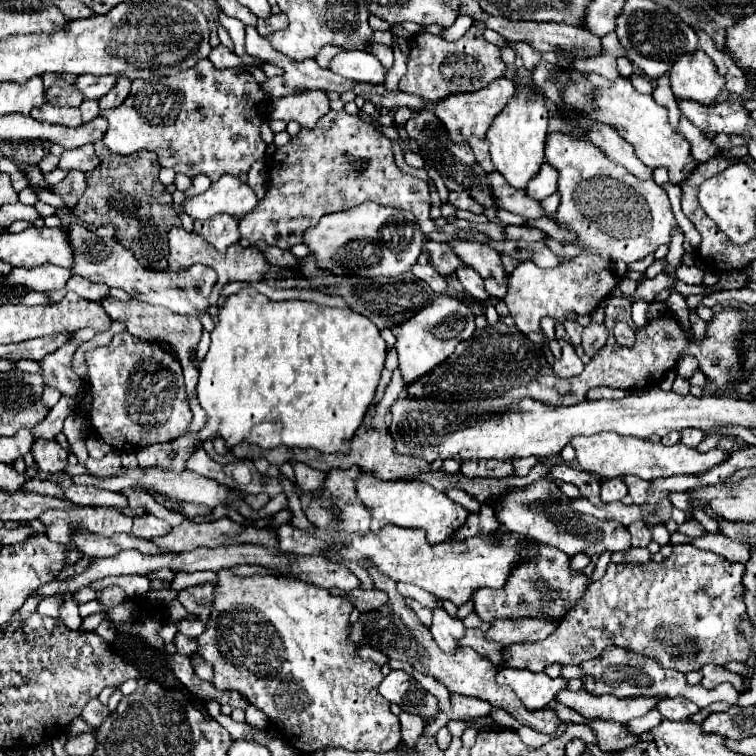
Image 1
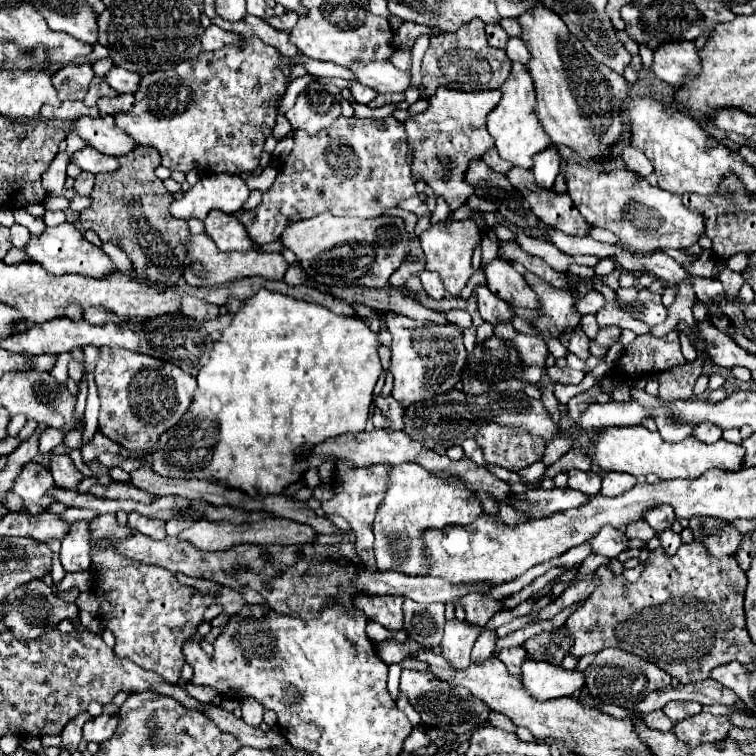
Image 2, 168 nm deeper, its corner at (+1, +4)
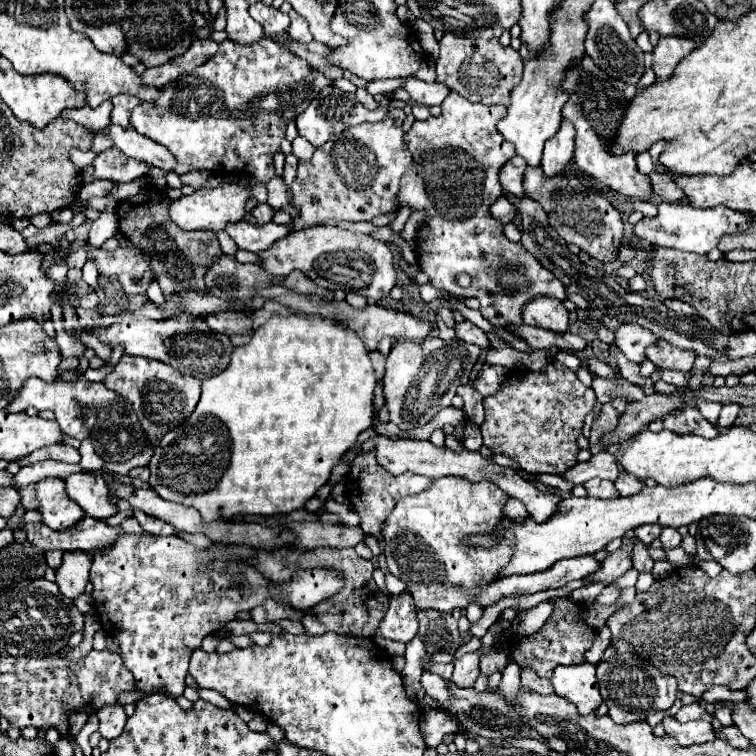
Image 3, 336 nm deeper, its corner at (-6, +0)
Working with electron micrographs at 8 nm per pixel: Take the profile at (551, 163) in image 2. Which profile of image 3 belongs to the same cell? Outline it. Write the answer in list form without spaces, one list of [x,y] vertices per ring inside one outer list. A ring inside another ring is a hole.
[[[562,122],[556,136],[552,136],[544,146],[542,170],[546,176],[560,174],[574,154],[574,130],[570,122]]]

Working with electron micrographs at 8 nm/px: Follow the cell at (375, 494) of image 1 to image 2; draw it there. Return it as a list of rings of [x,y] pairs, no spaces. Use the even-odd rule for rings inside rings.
[[[417,464],[393,466],[389,478],[389,490],[373,522],[377,568],[397,570],[409,576],[427,576],[429,560],[425,558],[425,542],[421,542],[421,534],[429,528],[445,528],[447,524],[471,524],[483,514],[481,500],[477,492],[469,490],[463,480],[449,472],[439,472],[437,476]]]

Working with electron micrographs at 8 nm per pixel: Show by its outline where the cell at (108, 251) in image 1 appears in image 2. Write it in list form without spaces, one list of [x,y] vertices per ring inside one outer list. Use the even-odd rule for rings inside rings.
[[[193,296],[183,298],[181,310],[185,316],[189,316],[193,320],[215,320],[219,316],[219,306],[209,304],[201,298],[193,298]]]

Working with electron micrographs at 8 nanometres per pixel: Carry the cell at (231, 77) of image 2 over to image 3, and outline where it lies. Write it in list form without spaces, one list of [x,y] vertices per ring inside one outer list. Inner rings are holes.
[[[266,36],[252,44],[224,40],[216,56],[212,56],[202,68],[196,68],[194,72],[180,76],[176,82],[162,86],[160,94],[164,98],[160,98],[158,104],[140,102],[132,110],[130,124],[132,128],[136,128],[136,132],[166,146],[174,154],[174,172],[178,176],[188,174],[192,170],[208,170],[218,172],[222,176],[246,174],[256,176],[260,182],[268,182],[274,176],[272,156],[280,150],[280,142],[286,132],[286,122],[304,112],[308,102],[324,86],[330,86],[330,80],[324,74],[312,70],[304,60],[300,60],[284,46],[276,44]]]

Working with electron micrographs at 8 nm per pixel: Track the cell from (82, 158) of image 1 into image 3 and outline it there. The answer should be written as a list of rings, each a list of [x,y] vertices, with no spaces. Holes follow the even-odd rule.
[[[108,148],[100,152],[94,158],[92,166],[94,166],[94,179],[107,179],[112,182],[132,182],[150,172],[150,168],[144,162],[126,158],[116,148]]]

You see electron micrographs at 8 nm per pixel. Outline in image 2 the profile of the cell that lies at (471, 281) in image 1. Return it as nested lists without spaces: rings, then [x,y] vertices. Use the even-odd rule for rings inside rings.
[[[479,286],[475,292],[477,292],[479,312],[485,322],[489,322],[491,326],[497,326],[501,322],[511,322],[515,312],[511,310],[511,306],[507,302],[503,302],[495,294],[491,294],[487,286]]]

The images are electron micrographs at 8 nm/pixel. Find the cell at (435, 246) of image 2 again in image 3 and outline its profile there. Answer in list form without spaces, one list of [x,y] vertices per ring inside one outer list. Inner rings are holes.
[[[450,92],[448,98],[442,102],[440,116],[436,118],[430,116],[424,122],[416,120],[412,128],[406,132],[406,142],[414,158],[414,168],[408,170],[408,174],[404,174],[404,182],[400,188],[402,206],[426,210],[426,220],[420,226],[416,240],[420,270],[426,272],[430,284],[440,290],[446,290],[454,296],[478,298],[482,316],[494,326],[504,326],[508,322],[522,322],[520,302],[524,302],[524,298],[528,300],[534,298],[536,294],[552,296],[558,300],[566,298],[564,284],[550,270],[540,266],[540,262],[536,262],[536,258],[532,258],[532,254],[528,254],[528,250],[524,250],[520,242],[518,244],[510,242],[502,234],[500,222],[496,222],[494,218],[486,218],[490,216],[488,214],[490,202],[496,202],[496,198],[502,194],[502,186],[498,182],[498,170],[500,166],[504,166],[504,162],[508,162],[516,154],[514,146],[508,144],[502,138],[502,134],[496,130],[496,122],[504,118],[504,114],[506,106],[486,106],[480,102],[470,102],[464,96]],[[460,272],[466,272],[472,278],[468,288],[458,286],[456,276]],[[520,288],[524,288],[526,294],[502,294],[502,292],[518,292]]]

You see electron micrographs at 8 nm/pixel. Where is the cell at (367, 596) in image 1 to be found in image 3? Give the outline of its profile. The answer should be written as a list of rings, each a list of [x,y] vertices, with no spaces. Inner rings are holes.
[[[410,594],[392,596],[388,610],[378,626],[378,632],[384,638],[392,638],[398,642],[410,642],[416,636],[416,606]]]

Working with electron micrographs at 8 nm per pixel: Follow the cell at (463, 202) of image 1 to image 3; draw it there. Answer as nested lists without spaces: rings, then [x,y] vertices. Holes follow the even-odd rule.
[[[500,196],[500,198],[490,206],[490,214],[492,214],[492,218],[500,220],[502,224],[506,224],[506,222],[512,222],[512,220],[514,220],[516,210],[514,210],[514,206],[512,206],[506,198]]]

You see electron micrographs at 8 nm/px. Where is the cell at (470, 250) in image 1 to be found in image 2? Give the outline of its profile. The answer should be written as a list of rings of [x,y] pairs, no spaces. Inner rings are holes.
[[[495,258],[485,266],[485,274],[489,290],[501,300],[505,300],[511,306],[537,310],[537,296],[527,286],[525,278],[513,266],[509,266],[509,262]]]

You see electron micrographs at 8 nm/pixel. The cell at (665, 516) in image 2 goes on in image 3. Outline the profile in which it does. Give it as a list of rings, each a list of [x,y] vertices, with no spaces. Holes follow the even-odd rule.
[[[664,526],[664,528],[662,528],[662,534],[660,534],[660,540],[662,540],[662,544],[664,544],[664,550],[670,550],[670,548],[680,546],[682,536],[678,534],[676,528],[672,528],[672,526]]]

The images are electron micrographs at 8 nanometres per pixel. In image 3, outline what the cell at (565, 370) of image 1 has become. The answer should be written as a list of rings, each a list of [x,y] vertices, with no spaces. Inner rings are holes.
[[[558,362],[548,364],[544,372],[512,374],[498,394],[484,398],[486,416],[480,426],[484,446],[492,454],[512,458],[530,474],[562,474],[576,464],[576,438],[582,434],[584,418],[594,404],[594,390],[584,386],[576,372]]]

